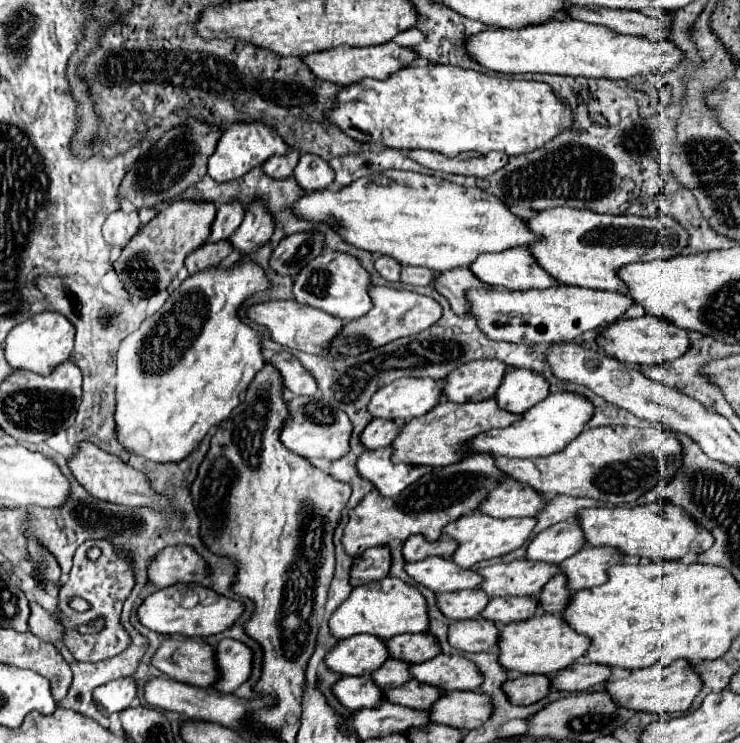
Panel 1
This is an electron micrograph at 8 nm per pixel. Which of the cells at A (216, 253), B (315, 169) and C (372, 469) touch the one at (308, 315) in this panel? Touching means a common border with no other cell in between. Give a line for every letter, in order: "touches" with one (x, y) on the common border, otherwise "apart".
A: apart
B: apart
C: apart

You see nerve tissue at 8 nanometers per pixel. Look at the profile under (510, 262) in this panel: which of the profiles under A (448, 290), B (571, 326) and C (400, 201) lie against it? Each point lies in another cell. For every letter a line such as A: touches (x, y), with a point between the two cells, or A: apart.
A: touches (478, 278)
B: touches (525, 290)
C: touches (497, 251)

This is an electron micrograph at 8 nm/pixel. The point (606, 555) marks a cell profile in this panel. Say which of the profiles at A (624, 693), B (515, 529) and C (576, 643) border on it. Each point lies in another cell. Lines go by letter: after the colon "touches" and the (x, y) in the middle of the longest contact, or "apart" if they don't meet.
A: apart
B: apart
C: apart

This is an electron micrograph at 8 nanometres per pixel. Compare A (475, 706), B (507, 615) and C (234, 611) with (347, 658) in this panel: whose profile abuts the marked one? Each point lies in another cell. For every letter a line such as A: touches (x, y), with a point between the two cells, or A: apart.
A: apart
B: apart
C: apart

